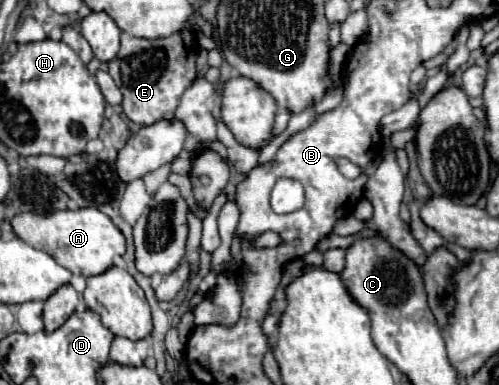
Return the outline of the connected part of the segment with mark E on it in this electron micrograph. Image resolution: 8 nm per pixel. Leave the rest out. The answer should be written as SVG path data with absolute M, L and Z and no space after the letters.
M121 33L121 49L109 63L109 75L123 93L121 107L125 115L139 127L147 127L163 119L175 119L175 109L183 91L197 77L195 59L197 47L187 47L181 33L173 33L163 39L139 39L129 33Z

